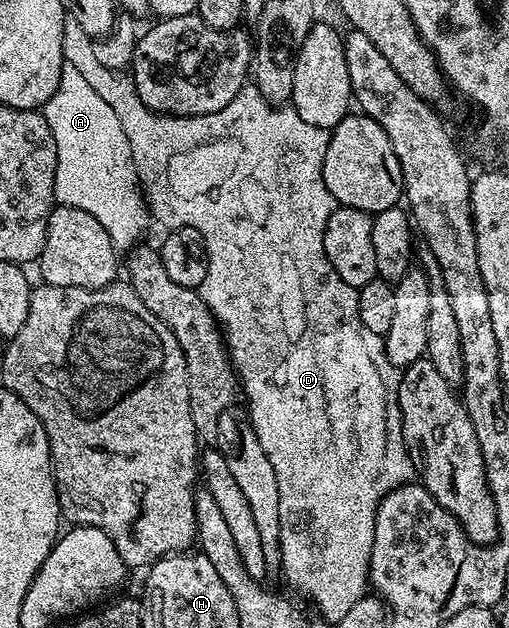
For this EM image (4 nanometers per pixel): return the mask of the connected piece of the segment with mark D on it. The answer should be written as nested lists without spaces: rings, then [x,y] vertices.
[[[66,18],[63,25],[63,57],[66,63],[75,65],[75,69],[87,80],[87,85],[91,85],[91,89],[95,89],[95,93],[99,93],[99,97],[103,97],[103,101],[107,101],[107,105],[111,105],[111,109],[115,109],[115,117],[119,117],[119,125],[123,125],[123,133],[127,133],[127,145],[131,145],[131,157],[133,164],[137,170],[137,180],[141,183],[141,190],[145,196],[146,204],[151,212],[152,218],[157,219],[165,226],[165,229],[188,229],[196,231],[201,242],[205,245],[205,254],[207,262],[205,264],[205,276],[199,288],[201,299],[209,306],[211,313],[216,317],[218,324],[223,332],[225,346],[228,348],[229,360],[233,362],[233,369],[237,373],[240,390],[249,398],[249,423],[248,426],[257,435],[259,445],[263,445],[263,453],[267,453],[267,461],[271,461],[271,469],[275,469],[275,478],[279,481],[279,541],[281,542],[281,569],[279,572],[280,578],[283,577],[295,590],[301,595],[306,595],[315,603],[342,603],[348,605],[359,601],[361,596],[366,594],[367,588],[370,586],[369,581],[369,562],[371,561],[371,551],[373,549],[373,542],[375,541],[375,513],[379,509],[379,505],[383,501],[383,497],[387,497],[387,493],[391,493],[396,487],[402,487],[404,483],[410,482],[414,478],[415,472],[413,470],[413,462],[409,459],[409,454],[405,448],[403,441],[403,429],[401,428],[401,410],[397,404],[397,386],[401,380],[401,371],[391,365],[391,361],[387,361],[387,353],[385,352],[385,340],[380,335],[371,333],[371,329],[367,329],[367,325],[363,325],[363,321],[359,321],[359,297],[357,296],[357,288],[347,285],[347,281],[343,281],[343,277],[339,277],[339,273],[335,273],[335,269],[331,265],[331,261],[327,261],[327,253],[323,249],[323,233],[327,229],[327,221],[331,217],[333,208],[335,206],[331,193],[327,189],[327,185],[323,181],[323,157],[327,153],[327,145],[329,144],[329,131],[323,127],[316,127],[315,125],[307,125],[307,121],[303,121],[303,117],[297,115],[297,111],[291,105],[274,105],[268,103],[263,97],[263,93],[259,93],[259,89],[255,85],[246,85],[233,98],[231,105],[223,105],[223,109],[219,109],[215,113],[207,113],[206,115],[192,115],[191,117],[183,117],[182,115],[159,115],[156,111],[147,109],[143,105],[143,101],[139,97],[139,93],[133,84],[132,74],[125,71],[112,71],[103,65],[99,65],[98,59],[93,52],[93,39],[87,33],[83,33],[83,29],[71,18]]]

